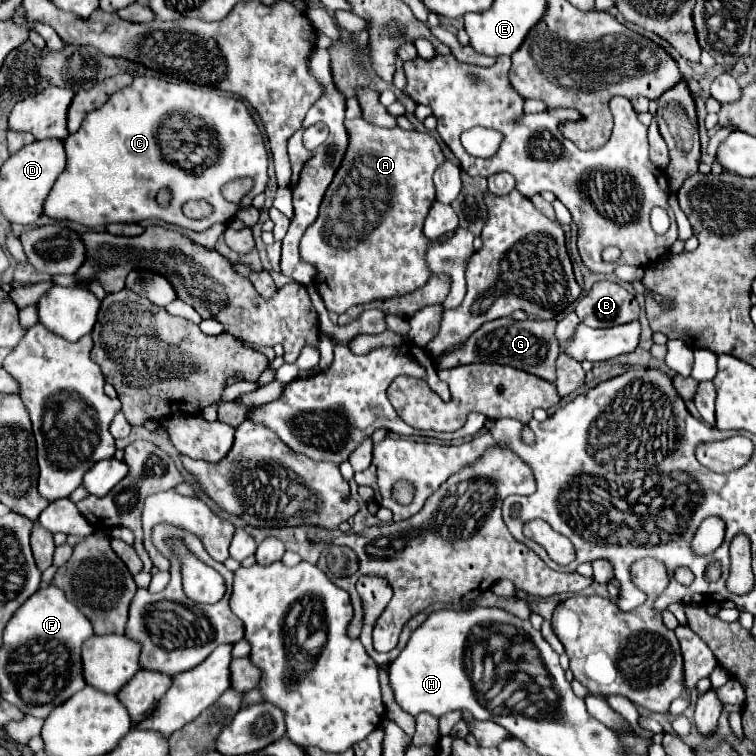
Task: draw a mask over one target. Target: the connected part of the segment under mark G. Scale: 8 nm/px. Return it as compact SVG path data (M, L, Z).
M498 318L492 322L486 322L480 330L476 330L464 348L460 348L456 354L438 356L436 366L438 368L454 368L460 364L472 364L472 362L494 362L494 364L506 364L518 370L524 370L528 374L540 376L548 382L556 380L556 368L554 362L558 358L558 340L554 336L556 320L524 320L516 322L512 318Z

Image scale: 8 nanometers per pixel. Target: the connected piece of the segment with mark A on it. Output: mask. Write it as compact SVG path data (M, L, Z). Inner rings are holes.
M364 118L346 120L346 128L350 134L346 158L324 196L316 222L304 232L300 242L302 258L318 268L314 280L318 292L326 308L336 314L370 300L414 292L428 282L432 272L426 264L426 250L438 239L426 238L422 226L432 202L436 200L432 174L444 162L438 142L428 134L416 130L406 132L400 126L380 128Z

